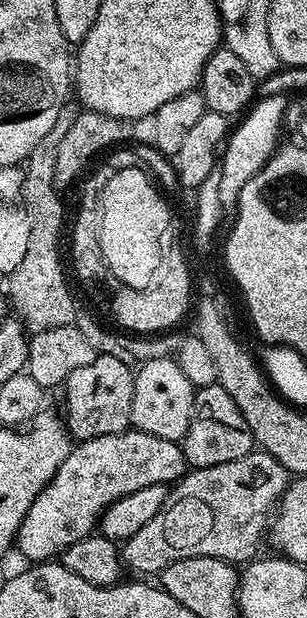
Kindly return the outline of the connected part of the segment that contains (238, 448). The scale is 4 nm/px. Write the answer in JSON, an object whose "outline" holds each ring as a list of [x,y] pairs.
{"outline":[[[219,385],[202,386],[194,393],[191,424],[181,442],[185,461],[193,468],[211,468],[215,464],[231,464],[231,460],[243,460],[255,449],[253,433],[239,412],[239,404],[231,400],[227,388]]]}

